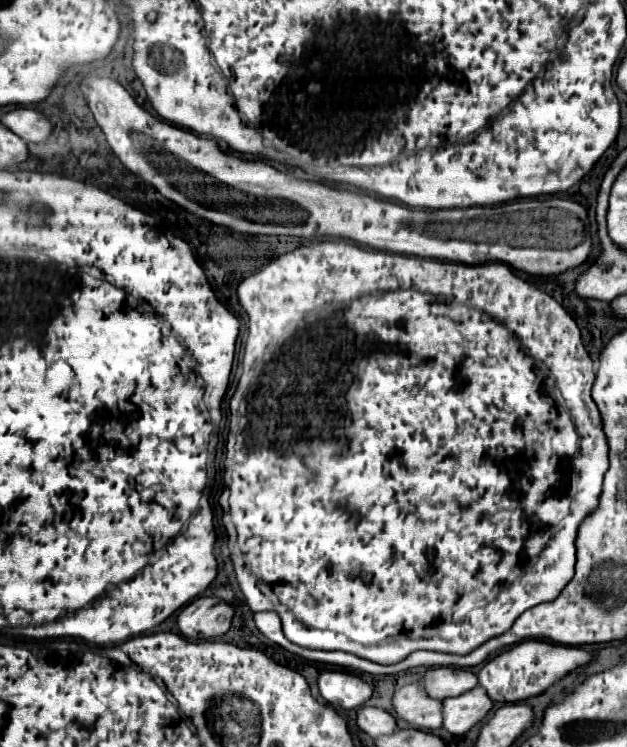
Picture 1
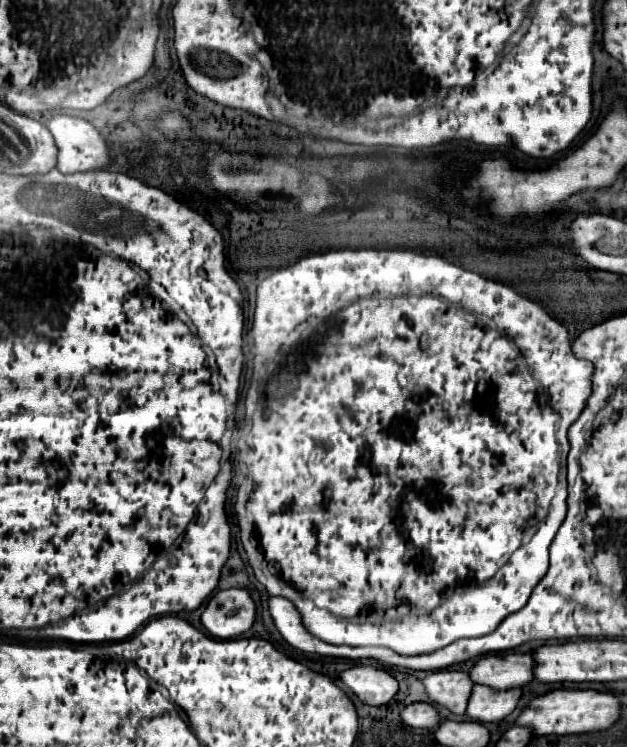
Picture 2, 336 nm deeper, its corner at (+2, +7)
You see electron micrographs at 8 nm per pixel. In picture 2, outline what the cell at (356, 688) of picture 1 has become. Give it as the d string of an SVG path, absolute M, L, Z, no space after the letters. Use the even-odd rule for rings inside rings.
M374 665L346 669L340 673L340 679L366 705L386 705L398 693L398 681L388 671Z

